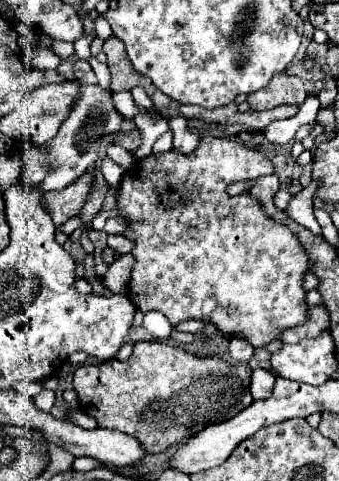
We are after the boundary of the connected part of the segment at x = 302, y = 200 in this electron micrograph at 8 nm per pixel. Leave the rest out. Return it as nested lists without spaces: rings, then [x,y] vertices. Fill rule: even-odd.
[[[311,183],[304,188],[299,194],[293,196],[291,204],[287,206],[287,214],[301,226],[305,226],[307,230],[311,230],[313,234],[321,234],[321,226],[313,216],[313,199],[319,183]]]

